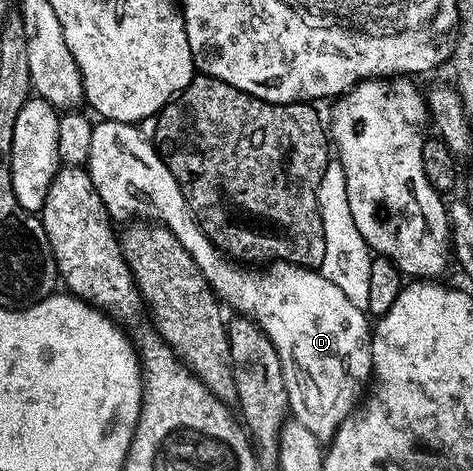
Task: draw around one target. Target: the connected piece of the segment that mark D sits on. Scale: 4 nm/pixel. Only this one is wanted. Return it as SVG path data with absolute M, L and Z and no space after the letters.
M98 120L93 126L93 134L91 135L90 155L87 162L89 177L95 183L95 191L99 191L99 199L103 199L103 203L107 207L110 218L117 223L129 223L137 219L148 219L150 222L165 225L175 235L175 239L179 239L179 243L183 243L183 247L191 255L191 259L195 259L195 263L199 267L199 271L203 271L205 282L213 288L213 292L226 306L229 305L234 310L234 314L250 317L256 321L257 326L267 335L267 339L271 339L271 343L275 343L275 351L281 360L283 367L283 379L287 387L287 399L289 400L289 413L292 420L298 421L311 431L321 443L329 443L334 440L333 437L337 433L337 428L344 423L349 417L349 412L357 405L357 400L365 393L365 384L371 381L375 373L373 364L373 342L371 340L371 325L369 329L370 318L367 316L366 310L362 306L351 303L351 299L347 299L347 295L343 295L343 291L339 291L339 287L335 287L335 283L331 283L331 279L327 279L317 269L304 269L301 265L293 265L289 261L275 261L261 267L246 267L244 264L238 263L236 260L230 259L226 254L222 253L217 246L211 243L211 239L207 239L207 235L199 227L199 223L193 218L193 214L189 212L189 204L185 201L183 191L179 187L179 183L175 179L175 175L171 175L171 171L167 167L167 163L157 152L157 146L152 141L148 141L140 134L136 124L127 121L106 121Z

